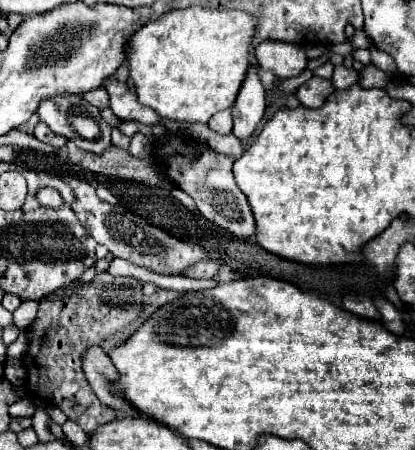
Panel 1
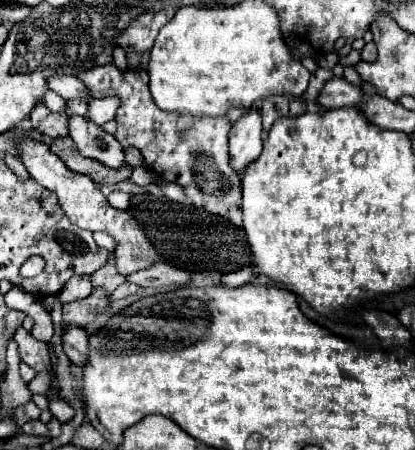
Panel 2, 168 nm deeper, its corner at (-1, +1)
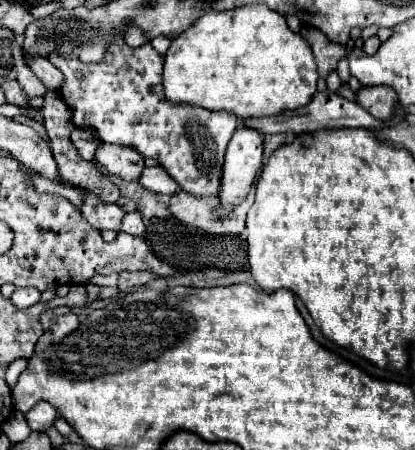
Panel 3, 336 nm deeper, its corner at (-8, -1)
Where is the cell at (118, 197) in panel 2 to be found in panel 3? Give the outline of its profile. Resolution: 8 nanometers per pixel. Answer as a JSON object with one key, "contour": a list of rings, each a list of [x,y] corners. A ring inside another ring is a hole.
{"contour":[[[138,211],[126,213],[126,217],[122,219],[122,225],[120,225],[120,231],[130,233],[130,235],[142,235],[144,233],[144,223],[142,223],[140,213]]]}

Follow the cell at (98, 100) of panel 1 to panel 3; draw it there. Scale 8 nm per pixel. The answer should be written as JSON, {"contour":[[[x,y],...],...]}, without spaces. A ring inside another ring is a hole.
{"contour":[[[26,57],[28,61],[28,67],[32,69],[32,73],[48,87],[48,89],[52,89],[52,91],[58,91],[58,87],[60,87],[60,79],[62,79],[62,75],[60,75],[60,71],[56,71],[54,67],[52,67],[52,63],[48,63],[48,59],[44,59],[44,57]]]}

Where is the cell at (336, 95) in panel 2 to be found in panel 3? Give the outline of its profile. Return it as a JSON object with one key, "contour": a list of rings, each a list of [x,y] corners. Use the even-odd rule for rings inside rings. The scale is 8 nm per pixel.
{"contour":[[[380,85],[380,87],[364,87],[356,93],[356,101],[360,107],[364,107],[372,117],[388,121],[392,119],[398,107],[398,95],[392,87]]]}

